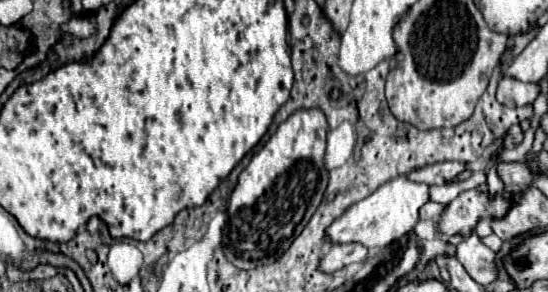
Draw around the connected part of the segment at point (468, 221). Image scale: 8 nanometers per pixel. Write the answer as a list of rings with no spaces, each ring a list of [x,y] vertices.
[[[465,190],[461,192],[441,216],[441,234],[453,236],[457,232],[469,236],[475,224],[483,218],[501,218],[507,214],[511,206],[511,192],[501,192],[493,200],[489,200],[487,192]]]

